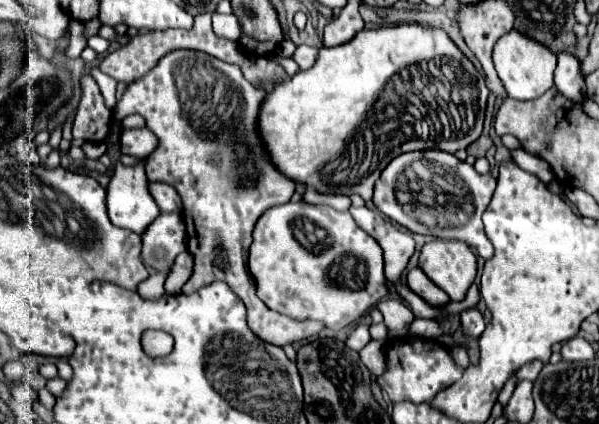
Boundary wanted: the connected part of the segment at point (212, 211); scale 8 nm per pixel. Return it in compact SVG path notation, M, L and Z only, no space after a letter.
M171 50L145 76L127 84L121 100L115 104L115 118L121 120L129 114L141 114L147 120L147 128L159 138L159 148L145 160L147 178L149 182L171 184L183 200L189 252L195 260L193 274L183 286L183 294L193 294L213 282L229 284L247 308L247 324L251 332L263 342L283 348L319 334L325 326L313 320L299 322L267 308L255 292L255 280L245 262L259 216L273 206L289 202L295 192L295 184L285 180L285 176L279 176L279 172L267 164L267 154L263 152L263 144L259 144L259 136L255 132L255 112L259 112L259 100L263 100L263 96L263 90L257 90L243 78L237 64L227 64L199 50Z

